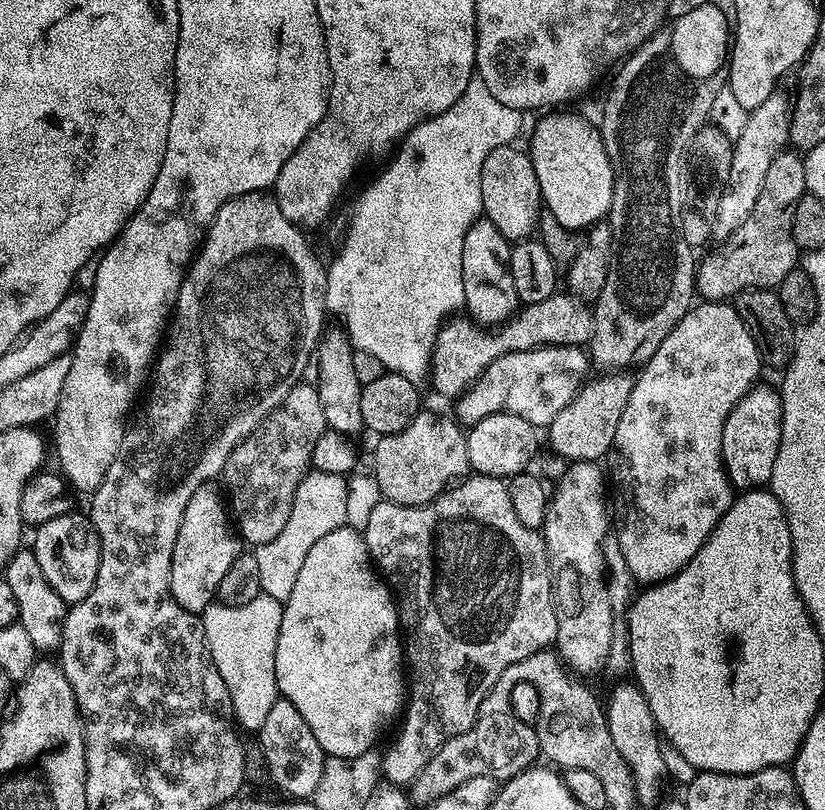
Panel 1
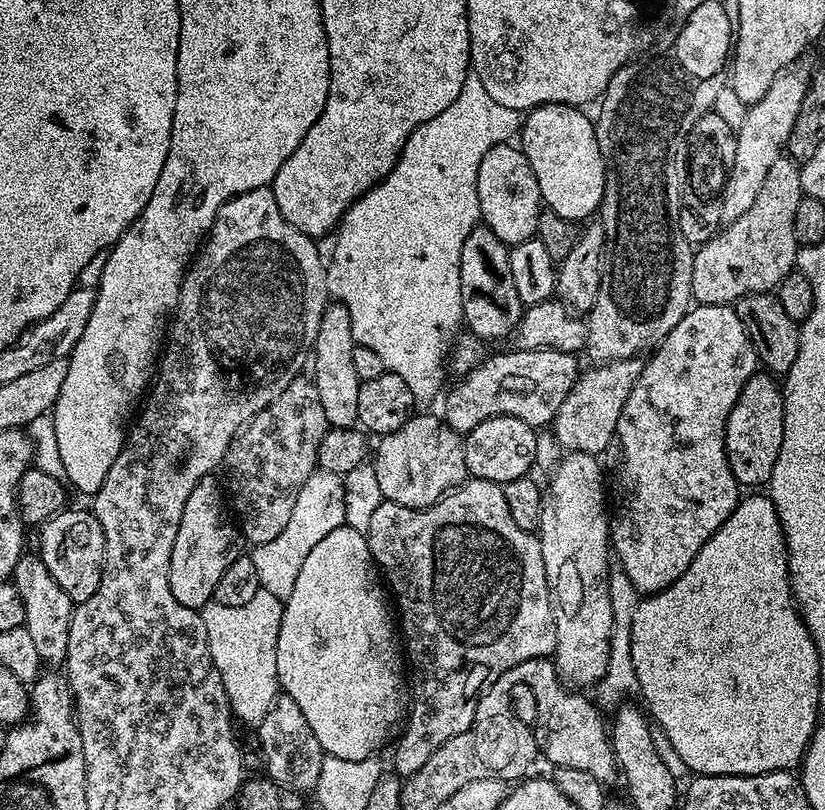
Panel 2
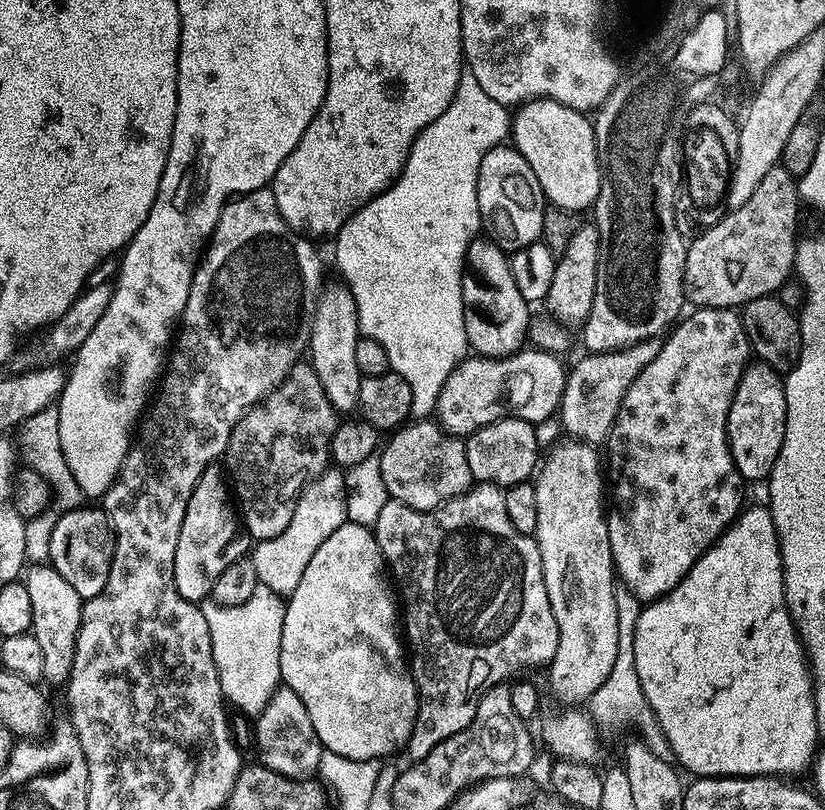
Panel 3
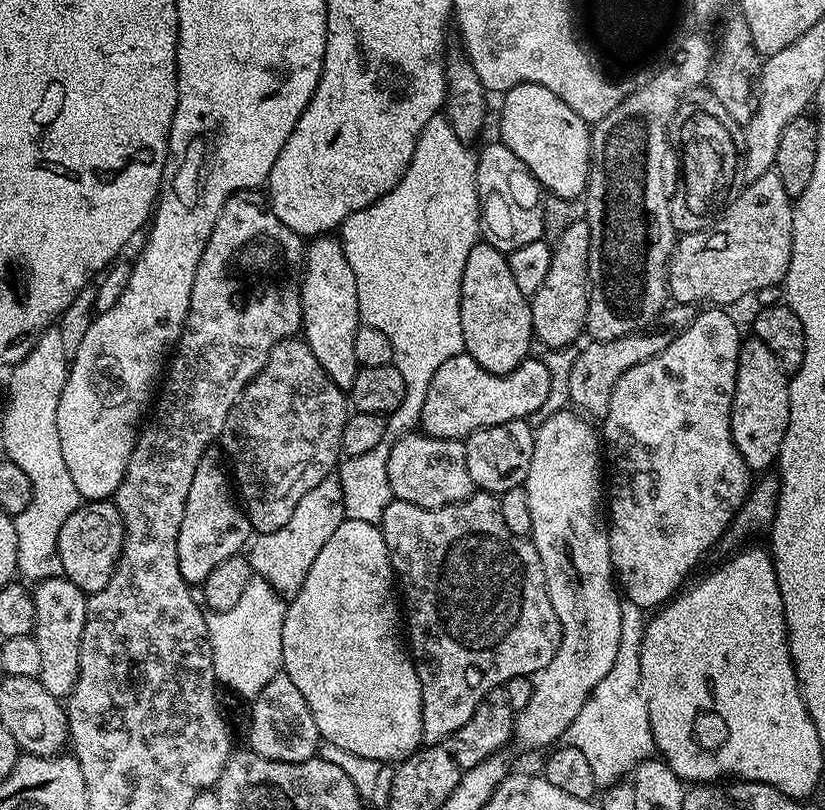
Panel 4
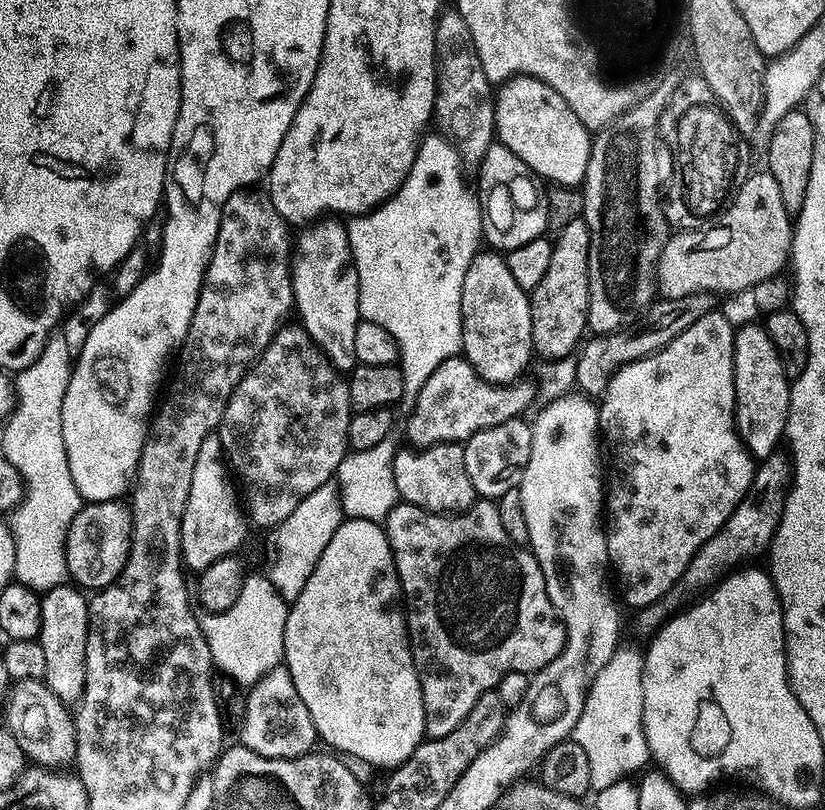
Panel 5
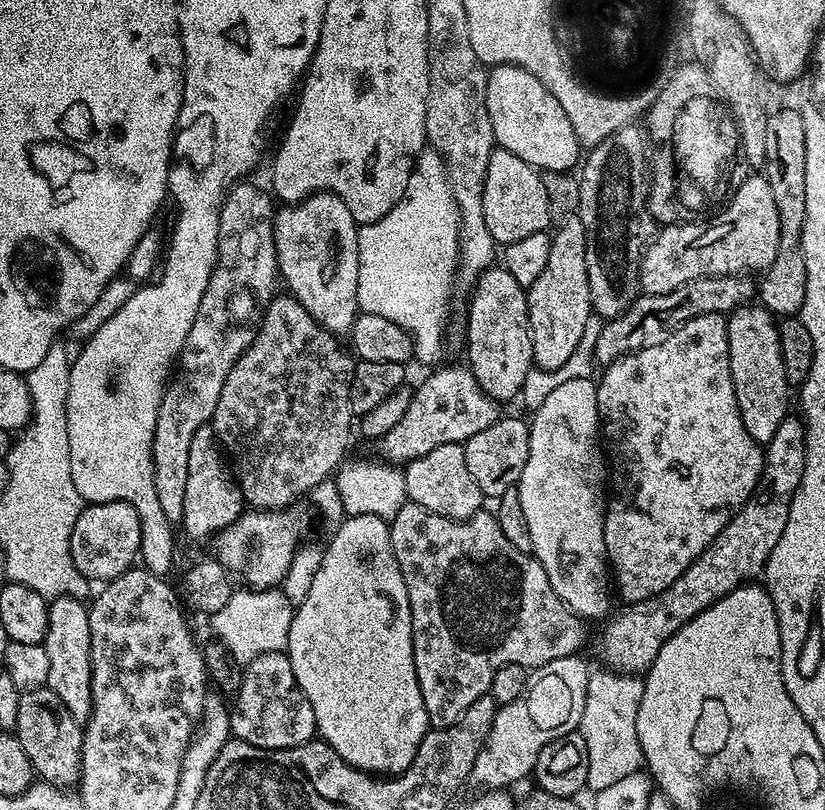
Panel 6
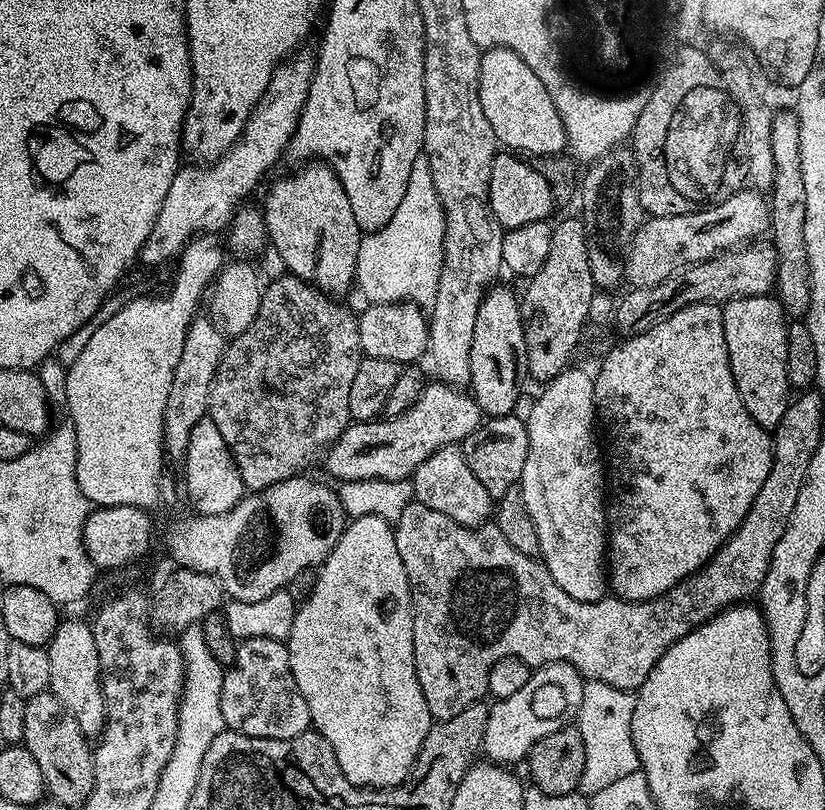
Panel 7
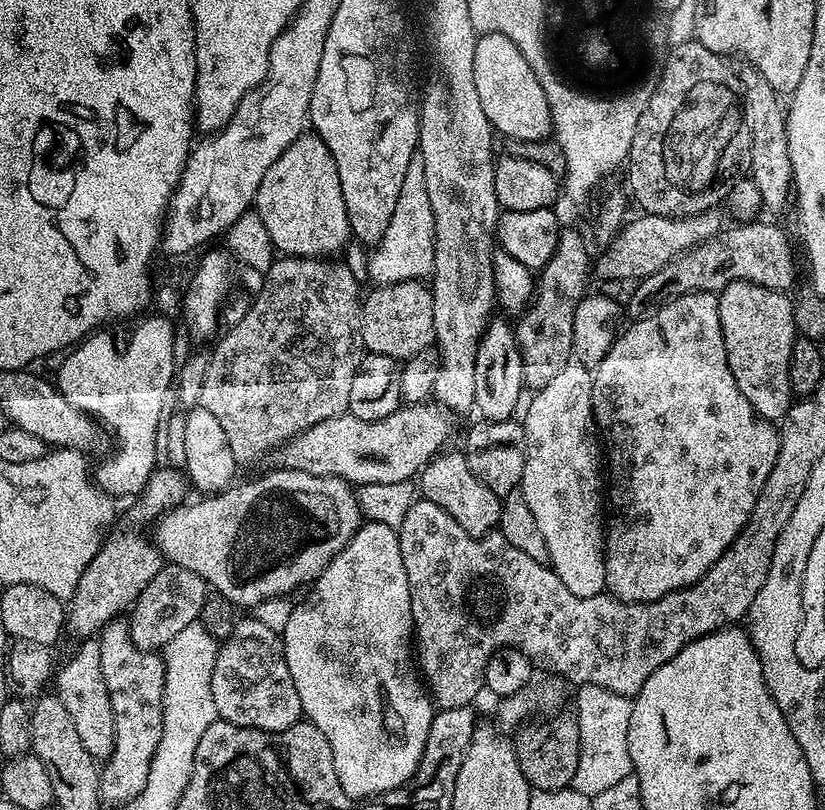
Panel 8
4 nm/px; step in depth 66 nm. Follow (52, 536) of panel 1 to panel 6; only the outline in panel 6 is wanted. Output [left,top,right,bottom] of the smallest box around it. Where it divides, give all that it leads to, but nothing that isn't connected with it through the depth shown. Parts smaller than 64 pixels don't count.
[70,502,142,582]

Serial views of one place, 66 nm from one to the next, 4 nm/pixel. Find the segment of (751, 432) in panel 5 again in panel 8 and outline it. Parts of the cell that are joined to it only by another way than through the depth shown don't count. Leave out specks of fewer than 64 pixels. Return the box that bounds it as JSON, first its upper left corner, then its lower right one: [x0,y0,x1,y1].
[718,280,798,422]

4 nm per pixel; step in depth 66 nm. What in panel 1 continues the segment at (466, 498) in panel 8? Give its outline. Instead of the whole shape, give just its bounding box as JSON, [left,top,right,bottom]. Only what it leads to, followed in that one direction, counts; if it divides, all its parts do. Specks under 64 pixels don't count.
[372,410,470,506]

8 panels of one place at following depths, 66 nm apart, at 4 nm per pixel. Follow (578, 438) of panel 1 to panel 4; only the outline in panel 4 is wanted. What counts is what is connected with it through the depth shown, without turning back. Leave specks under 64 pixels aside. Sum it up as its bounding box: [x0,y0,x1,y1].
[568,302,697,417]

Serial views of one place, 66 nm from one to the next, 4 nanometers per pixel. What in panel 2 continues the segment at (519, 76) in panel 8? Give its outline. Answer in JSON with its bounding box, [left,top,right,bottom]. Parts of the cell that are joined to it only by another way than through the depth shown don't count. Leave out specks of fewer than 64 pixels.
[518,104,608,222]

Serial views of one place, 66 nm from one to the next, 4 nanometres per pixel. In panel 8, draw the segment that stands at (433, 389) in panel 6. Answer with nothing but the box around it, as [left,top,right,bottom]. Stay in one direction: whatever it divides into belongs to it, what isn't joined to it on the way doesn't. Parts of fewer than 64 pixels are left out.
[274,402,453,486]

